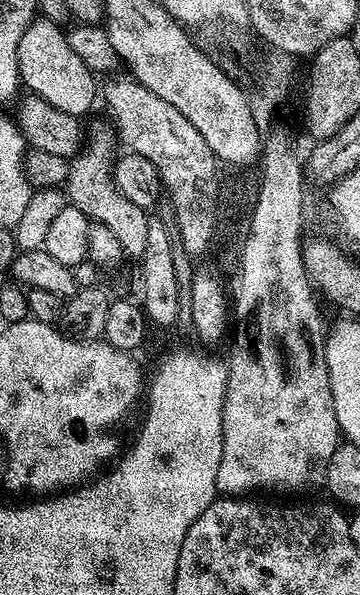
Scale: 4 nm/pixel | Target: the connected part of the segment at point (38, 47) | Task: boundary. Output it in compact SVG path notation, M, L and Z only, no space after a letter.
M36 19L27 24L24 28L22 41L18 41L18 53L16 60L20 65L20 82L31 94L42 97L54 105L54 109L62 109L62 113L70 113L77 117L84 117L84 114L92 107L92 102L98 99L98 79L92 74L82 60L75 55L74 49L70 49L68 36L65 28L60 28L52 19Z

